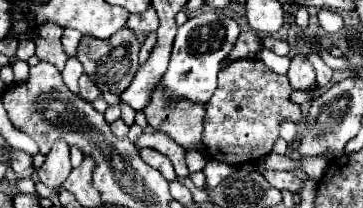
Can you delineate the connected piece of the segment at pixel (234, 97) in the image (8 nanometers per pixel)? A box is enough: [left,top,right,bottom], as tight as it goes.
[203,59,303,165]

